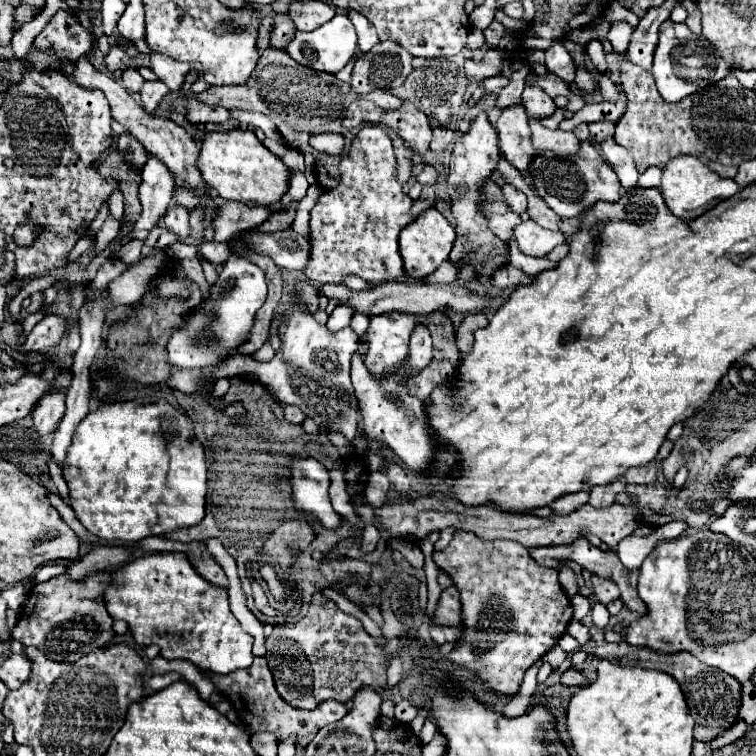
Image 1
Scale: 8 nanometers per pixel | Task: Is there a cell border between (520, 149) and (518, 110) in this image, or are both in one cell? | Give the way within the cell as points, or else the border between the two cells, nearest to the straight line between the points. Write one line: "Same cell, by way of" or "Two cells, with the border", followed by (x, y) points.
Same cell, by way of (515, 150)

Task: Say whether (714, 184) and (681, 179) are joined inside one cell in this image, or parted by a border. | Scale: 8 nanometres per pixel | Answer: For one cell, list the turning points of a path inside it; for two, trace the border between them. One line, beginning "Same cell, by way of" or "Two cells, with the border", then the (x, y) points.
Same cell, by way of (702, 196)

